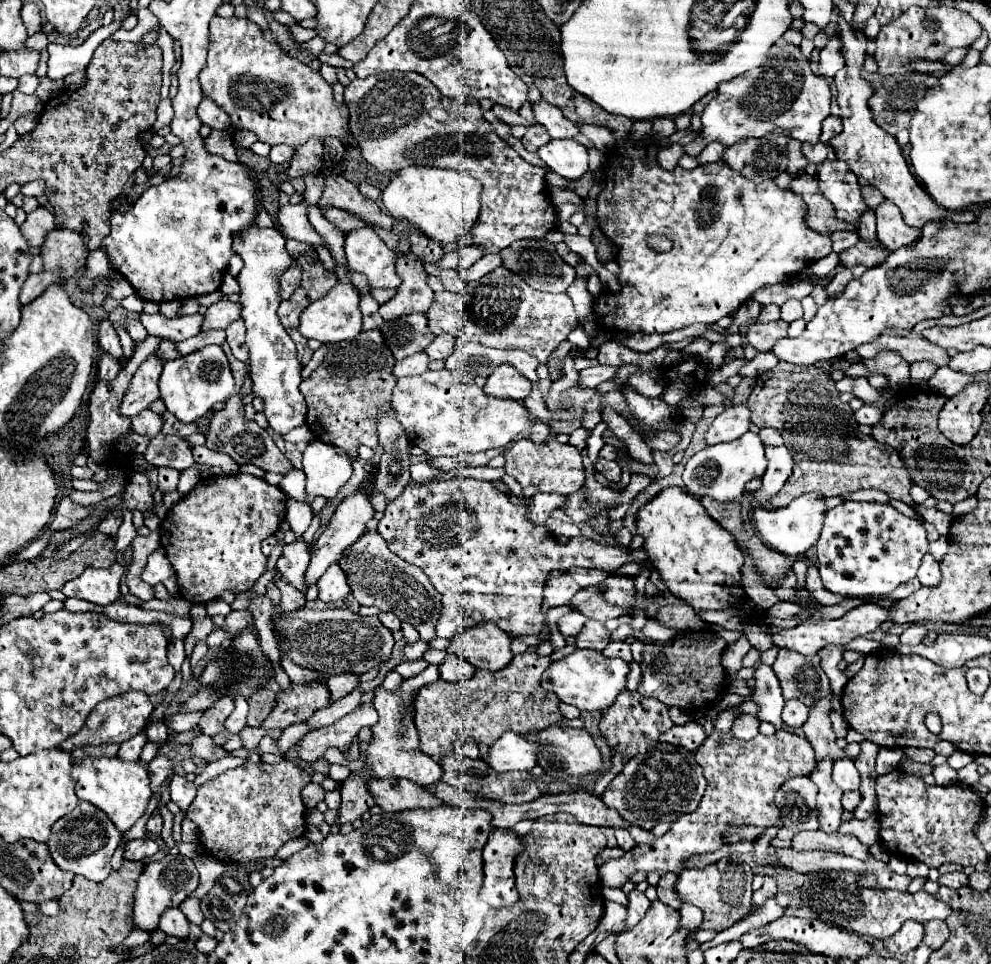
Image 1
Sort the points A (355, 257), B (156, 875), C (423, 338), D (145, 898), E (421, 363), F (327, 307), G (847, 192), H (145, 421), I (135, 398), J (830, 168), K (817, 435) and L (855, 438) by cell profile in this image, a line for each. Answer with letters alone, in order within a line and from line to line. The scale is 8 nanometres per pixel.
A
B D
C
E
F
G J
H
I
K L

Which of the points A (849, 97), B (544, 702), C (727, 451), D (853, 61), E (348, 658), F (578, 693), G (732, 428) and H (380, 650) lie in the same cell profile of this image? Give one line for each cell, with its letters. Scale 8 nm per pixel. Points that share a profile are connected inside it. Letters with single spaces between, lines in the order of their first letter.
A D
B
C
E H
F
G

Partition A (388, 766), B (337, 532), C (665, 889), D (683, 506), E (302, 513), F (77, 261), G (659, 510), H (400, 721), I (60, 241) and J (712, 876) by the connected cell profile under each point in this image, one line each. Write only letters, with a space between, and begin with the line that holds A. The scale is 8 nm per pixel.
A H
B
C
D G
E
F I
J

